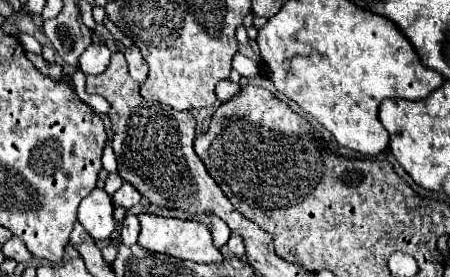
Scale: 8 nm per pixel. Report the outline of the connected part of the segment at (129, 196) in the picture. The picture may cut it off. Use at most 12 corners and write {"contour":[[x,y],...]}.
{"contour":[[124,184],[112,194],[112,204],[130,210],[140,202],[132,184]]}

